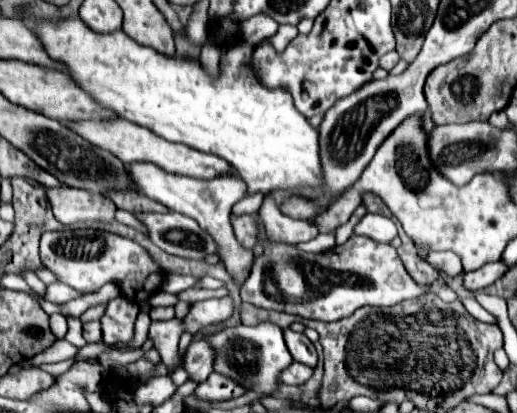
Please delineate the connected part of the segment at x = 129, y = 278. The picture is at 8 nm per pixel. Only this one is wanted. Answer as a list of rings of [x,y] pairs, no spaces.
[[[76,228],[76,230],[58,230],[58,232],[44,232],[40,238],[40,260],[42,264],[56,274],[56,278],[70,288],[88,294],[100,290],[104,284],[114,282],[126,300],[134,304],[142,304],[150,300],[154,292],[162,288],[164,270],[162,266],[130,238],[120,234],[92,230],[92,228]]]

